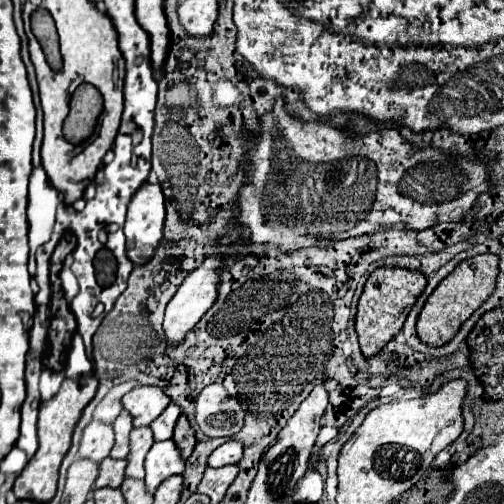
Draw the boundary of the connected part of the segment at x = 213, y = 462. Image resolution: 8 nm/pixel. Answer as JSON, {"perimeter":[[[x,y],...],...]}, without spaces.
{"perimeter":[[[226,441],[224,445],[220,445],[208,459],[210,467],[224,467],[224,465],[232,465],[238,463],[242,459],[242,449],[244,445],[240,441]]]}

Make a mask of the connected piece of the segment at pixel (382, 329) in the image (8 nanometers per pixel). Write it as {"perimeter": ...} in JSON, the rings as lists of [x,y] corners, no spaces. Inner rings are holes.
{"perimeter":[[[380,267],[376,269],[362,291],[362,297],[358,301],[358,313],[356,313],[356,333],[358,333],[358,343],[360,351],[366,359],[374,357],[378,351],[384,349],[384,345],[394,339],[410,309],[414,307],[416,299],[426,287],[426,277],[418,271],[406,271],[406,269],[396,269],[396,267]]]}

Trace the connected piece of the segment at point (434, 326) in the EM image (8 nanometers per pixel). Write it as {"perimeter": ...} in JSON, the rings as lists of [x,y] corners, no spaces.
{"perimeter":[[[492,253],[476,255],[472,259],[462,261],[428,297],[416,323],[416,333],[420,335],[420,341],[430,347],[446,345],[458,333],[462,323],[494,293],[496,277],[498,277],[498,257]]]}

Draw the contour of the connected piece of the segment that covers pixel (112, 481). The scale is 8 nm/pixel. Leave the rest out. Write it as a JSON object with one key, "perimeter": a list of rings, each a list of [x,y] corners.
{"perimeter":[[[106,457],[102,463],[100,463],[100,475],[96,479],[96,489],[100,487],[120,487],[122,481],[124,481],[124,469],[126,469],[128,461],[122,459],[112,459],[112,457]]]}

